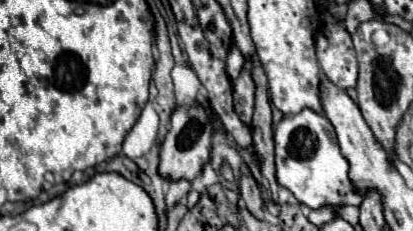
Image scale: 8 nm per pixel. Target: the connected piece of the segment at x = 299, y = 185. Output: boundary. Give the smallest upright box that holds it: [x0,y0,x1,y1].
[274,109,362,209]

